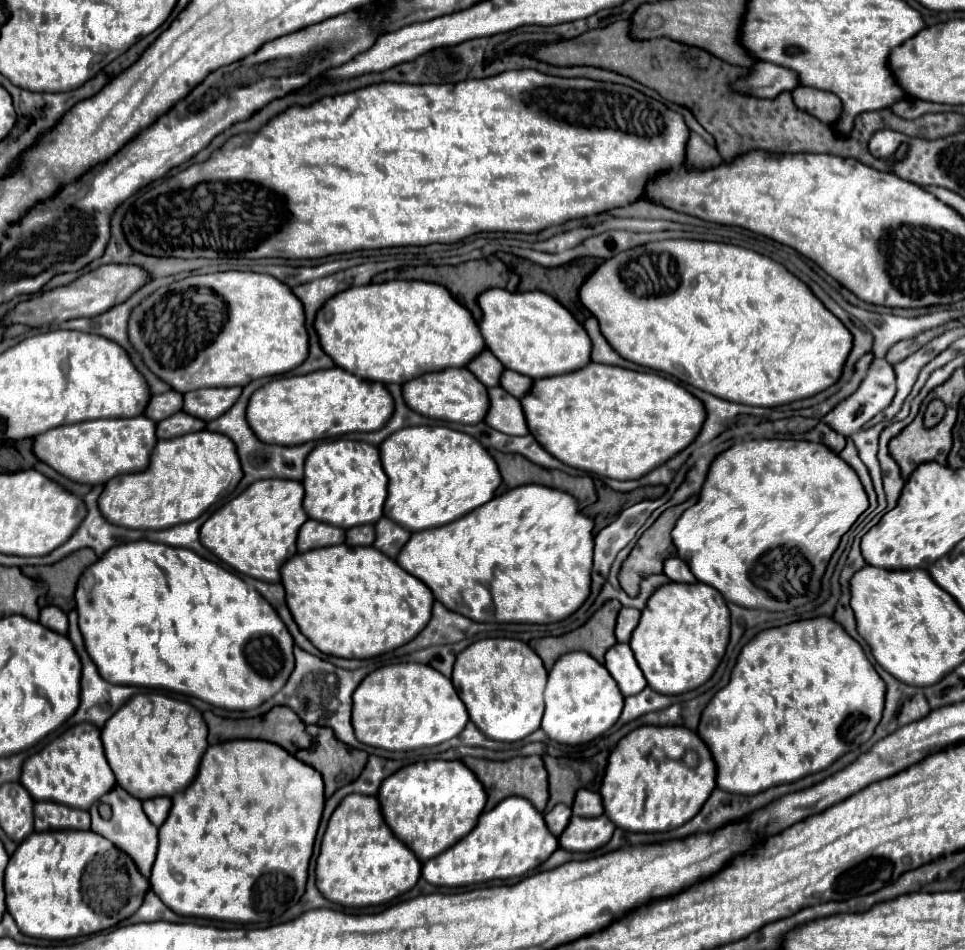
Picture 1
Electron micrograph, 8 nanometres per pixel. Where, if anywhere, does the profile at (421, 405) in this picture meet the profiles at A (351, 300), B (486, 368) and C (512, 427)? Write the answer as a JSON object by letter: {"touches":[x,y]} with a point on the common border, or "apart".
{"A":{"touches":[433,371]},"B":{"touches":[475,376]},"C":{"touches":[487,404]}}

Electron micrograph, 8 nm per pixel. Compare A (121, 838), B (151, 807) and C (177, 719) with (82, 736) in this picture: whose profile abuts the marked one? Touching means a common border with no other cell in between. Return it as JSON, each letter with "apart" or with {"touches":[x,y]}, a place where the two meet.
{"A":{"touches":[102,796]},"B":"apart","C":{"touches":[106,757]}}

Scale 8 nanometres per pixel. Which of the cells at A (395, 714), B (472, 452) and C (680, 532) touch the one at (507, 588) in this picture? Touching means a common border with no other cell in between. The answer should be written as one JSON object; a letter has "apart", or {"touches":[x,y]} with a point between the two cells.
{"A":"apart","B":{"touches":[453,520]},"C":"apart"}

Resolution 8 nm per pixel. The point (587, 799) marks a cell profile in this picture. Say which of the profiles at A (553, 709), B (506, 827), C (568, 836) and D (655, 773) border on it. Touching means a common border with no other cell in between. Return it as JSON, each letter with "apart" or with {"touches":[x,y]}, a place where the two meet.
{"A":"apart","B":"apart","C":{"touches":[587,817]},"D":{"touches":[602,800]}}

